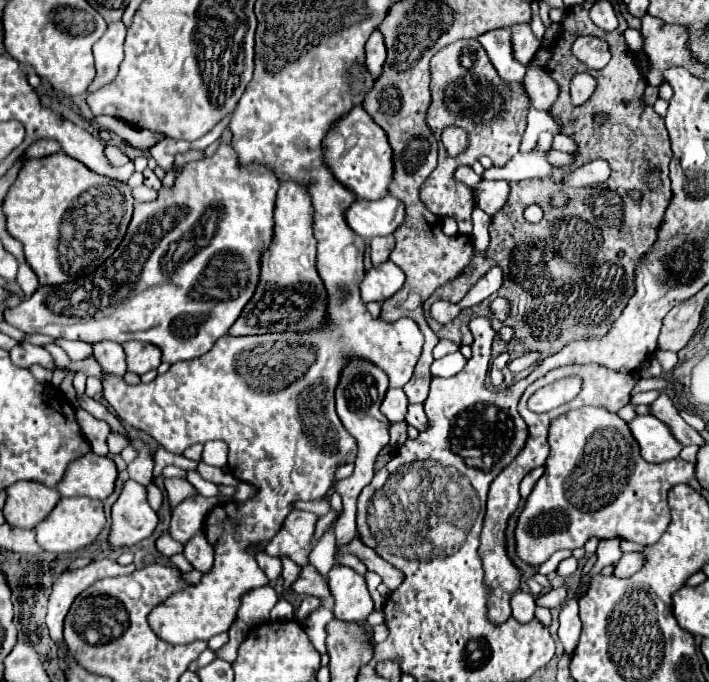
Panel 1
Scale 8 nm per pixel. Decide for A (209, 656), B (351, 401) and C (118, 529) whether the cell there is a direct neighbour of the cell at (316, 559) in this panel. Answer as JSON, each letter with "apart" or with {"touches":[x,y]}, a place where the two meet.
{"A":"apart","B":{"touches":[335,538]},"C":"apart"}

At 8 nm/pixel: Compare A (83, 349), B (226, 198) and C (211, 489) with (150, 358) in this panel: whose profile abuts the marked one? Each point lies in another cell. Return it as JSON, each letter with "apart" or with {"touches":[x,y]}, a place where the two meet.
{"A":"apart","B":{"touches":[146,342]},"C":"apart"}

